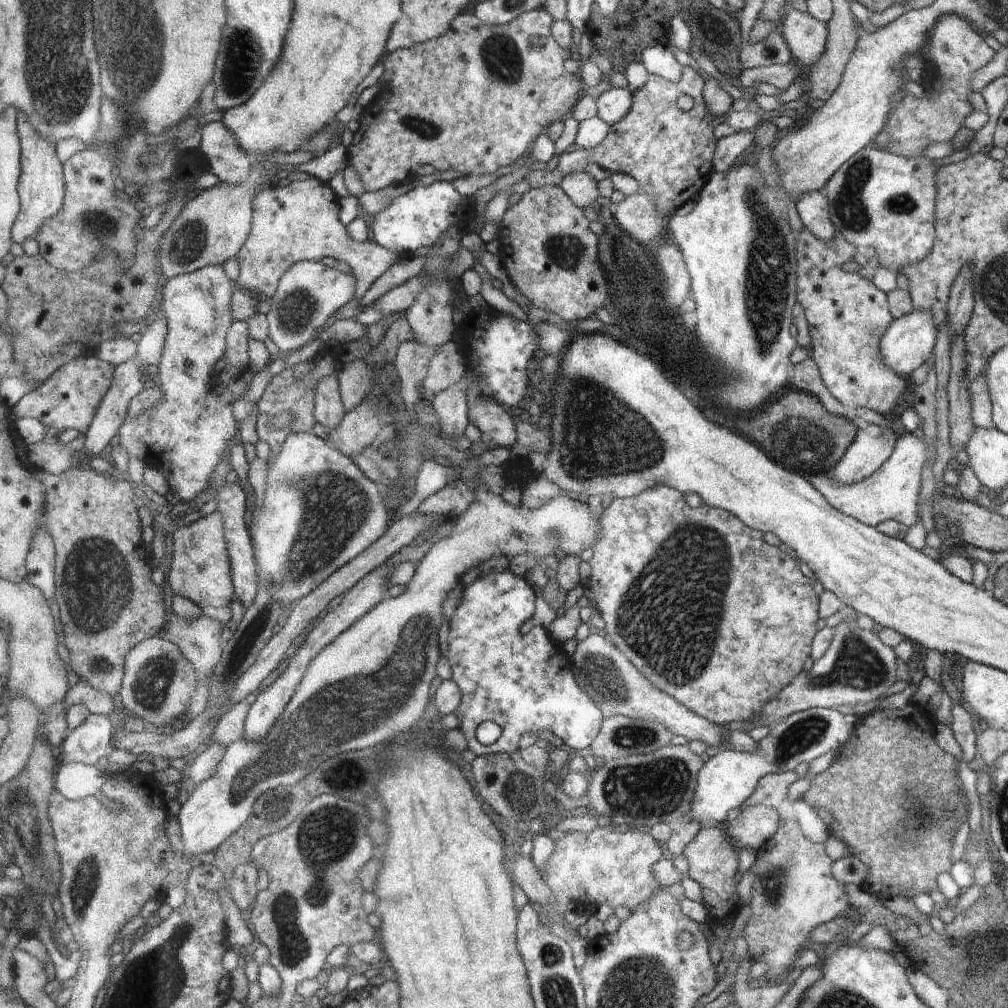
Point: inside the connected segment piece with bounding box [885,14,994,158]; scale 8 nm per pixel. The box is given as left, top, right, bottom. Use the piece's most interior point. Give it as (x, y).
(956, 50)

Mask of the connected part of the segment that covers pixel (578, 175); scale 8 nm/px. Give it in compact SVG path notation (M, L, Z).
M586 171L566 174L560 182L560 188L572 200L572 203L580 208L595 206L595 201L599 197L597 183Z

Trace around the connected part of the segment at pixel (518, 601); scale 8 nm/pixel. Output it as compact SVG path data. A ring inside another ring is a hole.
M509 569L490 571L481 575L472 584L464 586L462 600L448 621L448 648L446 657L452 668L451 680L460 688L460 706L456 708L458 727L464 734L465 747L476 754L486 756L496 753L511 754L519 749L524 732L538 735L539 731L550 731L565 743L570 752L592 745L599 737L603 725L603 710L598 700L586 690L580 690L574 682L572 662L562 654L562 646L556 646L548 632L540 626L524 630L534 614L536 596L524 576L515 575ZM484 721L494 721L502 729L502 736L491 746L483 746L476 739L476 729Z

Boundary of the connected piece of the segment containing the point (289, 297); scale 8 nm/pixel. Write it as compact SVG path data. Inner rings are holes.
M320 261L296 262L283 278L280 278L276 294L267 298L270 310L268 318L268 337L282 350L282 353L294 352L312 342L318 332L328 324L328 316L336 308L354 300L358 276L351 270L342 272L326 267Z

